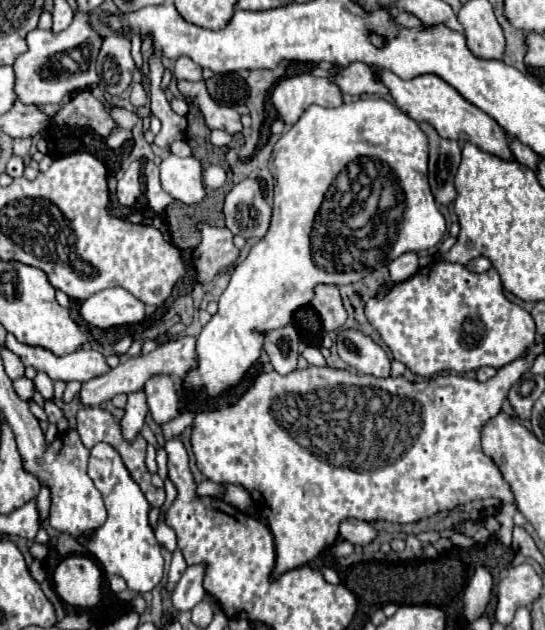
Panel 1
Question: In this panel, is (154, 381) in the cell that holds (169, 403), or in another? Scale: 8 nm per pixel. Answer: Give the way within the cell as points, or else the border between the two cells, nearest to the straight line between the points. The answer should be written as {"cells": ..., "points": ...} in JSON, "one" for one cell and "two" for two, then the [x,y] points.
{"cells":"one","points":[[164,391]]}

